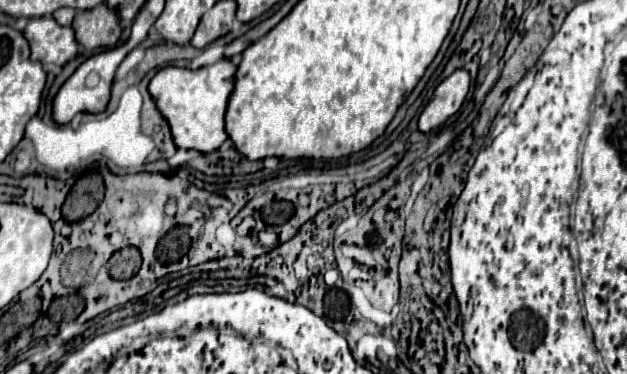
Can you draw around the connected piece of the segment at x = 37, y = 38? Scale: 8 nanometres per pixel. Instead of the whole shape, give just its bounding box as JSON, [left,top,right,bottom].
[22,16,78,77]

